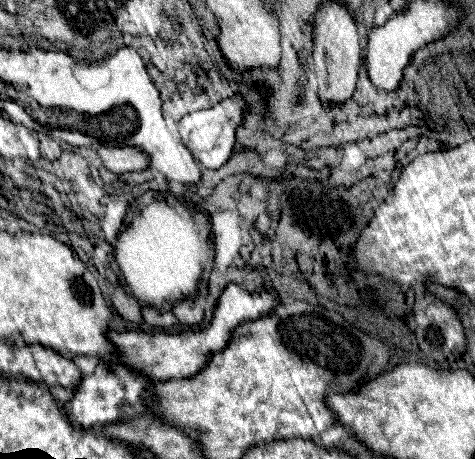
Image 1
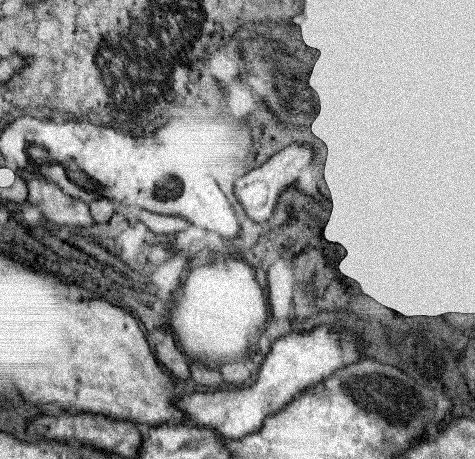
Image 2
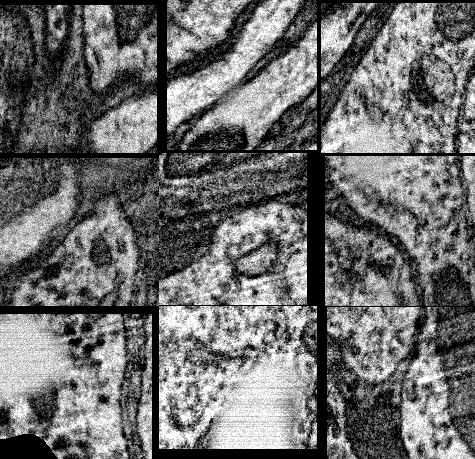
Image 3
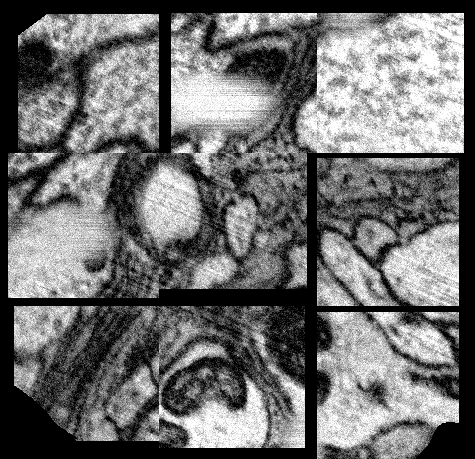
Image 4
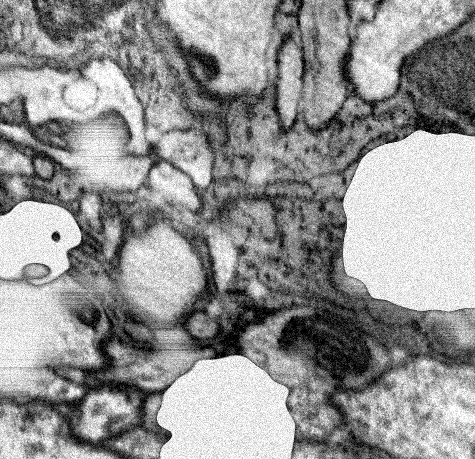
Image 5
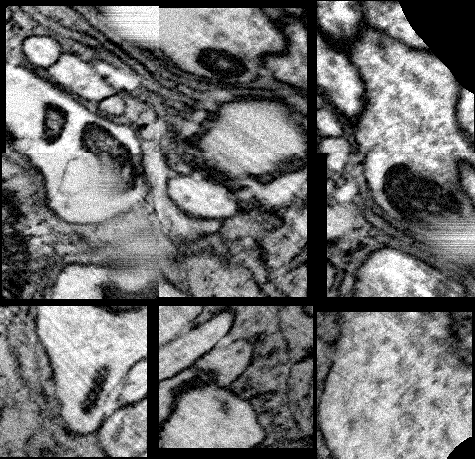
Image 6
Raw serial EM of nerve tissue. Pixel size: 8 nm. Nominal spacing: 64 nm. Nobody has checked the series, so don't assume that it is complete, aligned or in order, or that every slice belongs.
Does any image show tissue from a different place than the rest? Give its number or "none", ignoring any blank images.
3

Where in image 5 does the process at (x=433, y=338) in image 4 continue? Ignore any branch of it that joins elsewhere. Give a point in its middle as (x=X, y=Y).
(x=291, y=59)

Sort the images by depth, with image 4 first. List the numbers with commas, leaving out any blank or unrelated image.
4, 6, 5, 1, 2

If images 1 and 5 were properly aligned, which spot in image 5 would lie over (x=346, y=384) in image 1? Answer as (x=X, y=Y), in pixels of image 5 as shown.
(x=363, y=380)

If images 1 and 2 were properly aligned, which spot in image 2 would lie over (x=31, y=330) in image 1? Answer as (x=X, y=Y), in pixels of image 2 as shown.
(x=83, y=397)

